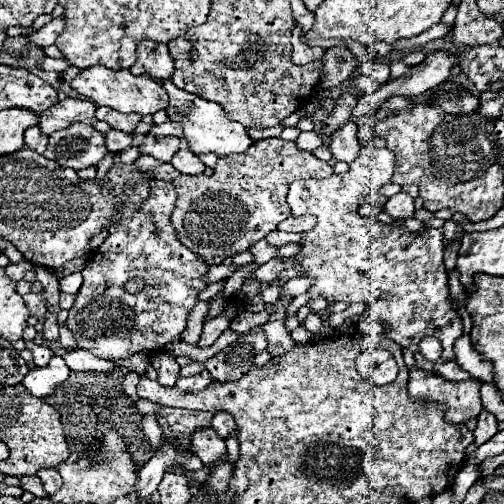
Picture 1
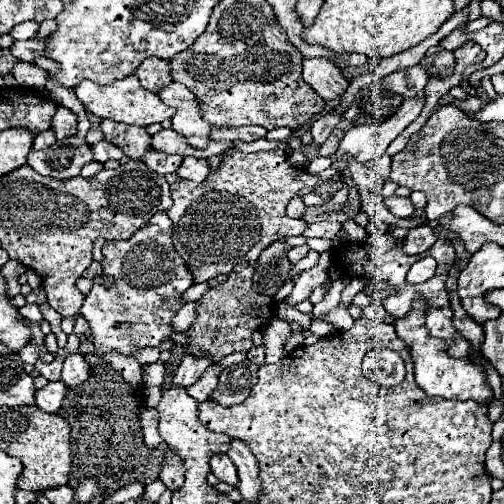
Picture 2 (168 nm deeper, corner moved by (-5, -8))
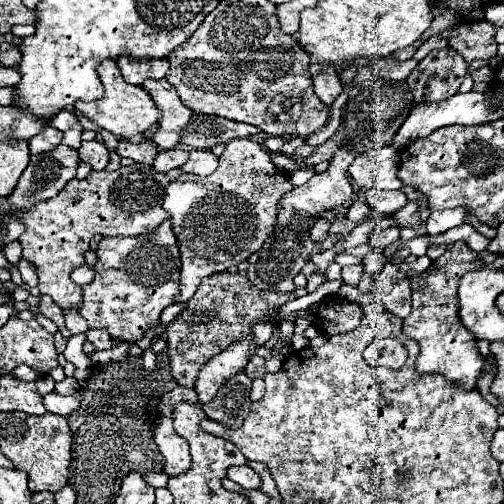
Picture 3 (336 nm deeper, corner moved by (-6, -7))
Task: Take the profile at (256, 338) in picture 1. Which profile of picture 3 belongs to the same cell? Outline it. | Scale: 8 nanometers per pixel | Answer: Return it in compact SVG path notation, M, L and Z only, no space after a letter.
M244 371L236 373L230 381L224 383L224 387L218 391L214 401L210 401L208 405L202 405L202 411L206 413L208 419L218 421L228 429L232 427L238 429L252 407L252 401L248 399L250 385L252 385L252 379Z

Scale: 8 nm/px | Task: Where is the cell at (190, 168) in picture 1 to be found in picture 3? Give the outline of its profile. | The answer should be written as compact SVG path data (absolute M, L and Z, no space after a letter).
M204 149L204 151L190 151L190 157L182 165L182 171L206 177L206 175L214 173L216 167L218 167L218 157L212 151Z

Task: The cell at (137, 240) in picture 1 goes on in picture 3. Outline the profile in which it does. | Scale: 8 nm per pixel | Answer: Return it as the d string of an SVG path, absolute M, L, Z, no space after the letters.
M166 221L162 225L158 225L154 231L146 233L146 235L138 235L138 237L104 237L100 243L98 243L98 249L96 249L96 265L94 265L94 279L88 283L88 285L82 285L82 305L78 309L78 313L88 321L88 329L106 329L112 337L120 337L122 341L126 343L136 343L148 327L152 325L158 325L158 319L160 319L160 313L162 309L166 309L168 305L172 305L178 297L178 277L180 277L180 251L178 251L178 241L174 237L174 231L172 231L172 223Z

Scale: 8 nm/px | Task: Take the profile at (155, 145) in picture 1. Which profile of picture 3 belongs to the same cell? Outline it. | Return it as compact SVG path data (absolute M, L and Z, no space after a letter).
M174 147L174 149L168 149L168 151L160 151L154 159L154 169L160 171L160 173L168 173L170 169L174 167L182 167L188 159L188 151L182 149L182 147Z

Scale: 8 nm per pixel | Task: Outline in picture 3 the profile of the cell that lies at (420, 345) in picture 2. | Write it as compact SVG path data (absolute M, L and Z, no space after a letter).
M464 241L448 245L446 253L438 257L430 273L420 279L410 279L412 285L412 313L404 319L404 333L418 341L420 357L418 371L422 373L438 373L450 381L456 381L464 389L474 389L478 375L484 367L484 357L478 353L476 339L458 323L458 301L456 287L464 273L476 271L484 267L484 261L478 253L474 253Z

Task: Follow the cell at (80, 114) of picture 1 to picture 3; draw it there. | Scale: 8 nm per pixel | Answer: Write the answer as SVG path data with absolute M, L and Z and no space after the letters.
M70 109L60 111L60 113L52 119L50 125L64 133L64 139L62 139L64 145L68 145L70 149L78 149L78 147L80 147L80 141L82 141L82 139L80 139L80 135L82 135L82 125L80 125L78 117L74 115L74 111L70 111Z

